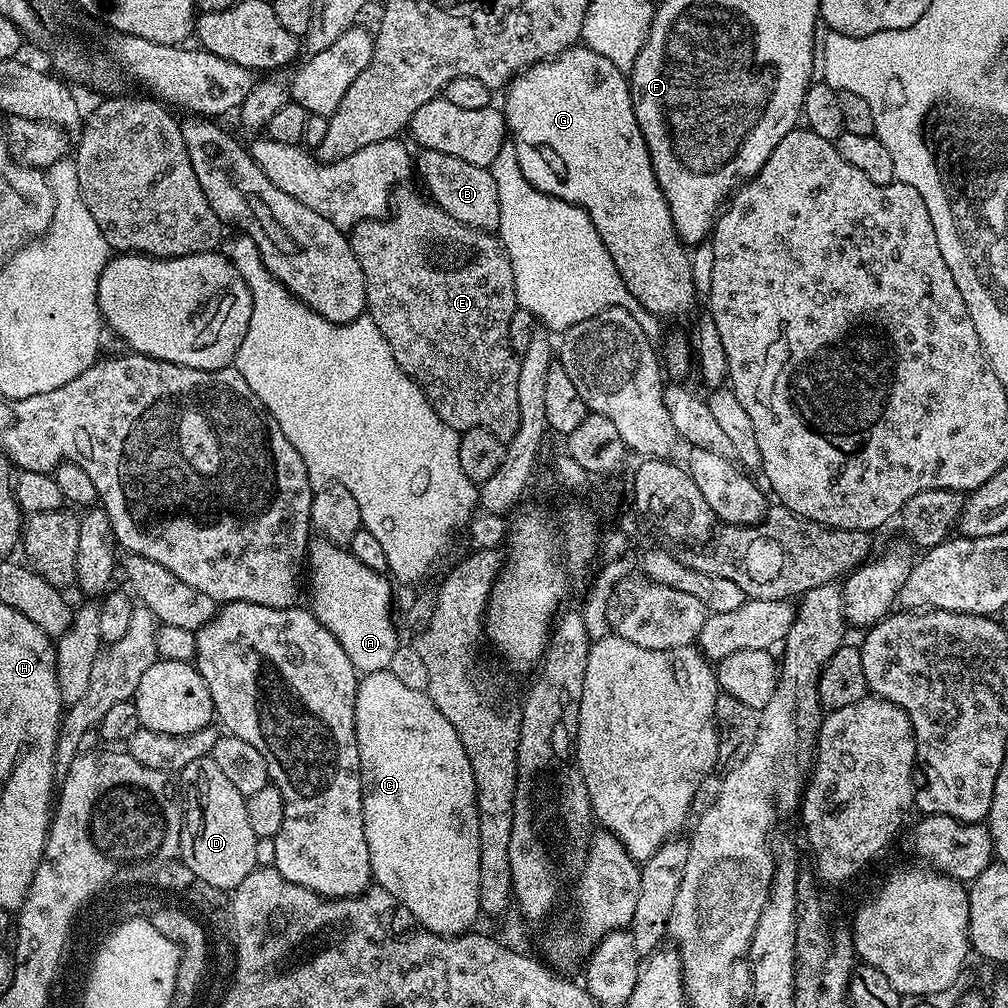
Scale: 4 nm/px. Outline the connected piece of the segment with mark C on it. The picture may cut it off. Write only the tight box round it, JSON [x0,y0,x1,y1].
[354,670,481,938]

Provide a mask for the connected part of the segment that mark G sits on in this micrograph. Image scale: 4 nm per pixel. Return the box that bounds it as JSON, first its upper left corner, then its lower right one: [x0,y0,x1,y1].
[502,46,697,322]

